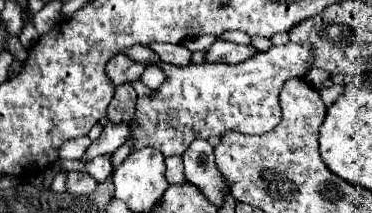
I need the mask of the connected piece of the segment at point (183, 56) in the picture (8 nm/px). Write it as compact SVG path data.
M151 43L147 45L161 61L173 63L173 65L187 65L189 63L189 51L181 45L163 45L163 43Z

